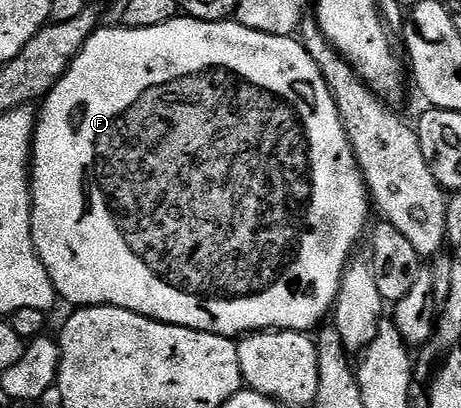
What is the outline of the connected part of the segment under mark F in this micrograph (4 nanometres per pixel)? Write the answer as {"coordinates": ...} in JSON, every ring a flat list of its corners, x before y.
{"coordinates":[[176,17,165,25,153,25,153,29,133,29,116,25,116,27,100,26,89,37,89,41,79,50,79,55,71,62,71,68,57,81,57,85,42,100,43,112,40,110,35,124,35,142,31,144,31,232,33,245,49,273,55,286,55,294,60,300,68,299,81,307,120,307,136,311,159,323,168,323,178,327,188,327,194,331,204,331,214,335,228,337,246,337,261,331,302,331,311,333,324,322,323,318,332,314,335,300,339,298,339,287,343,283,343,272,352,258,351,250,355,242,363,235,363,226,367,223,367,205,369,194,362,169,354,155,354,147,347,139,345,125,339,116,338,107,331,89,322,76,321,69,314,63,313,57,303,48,298,38,290,35,268,35,254,31,236,21,220,21,206,23,204,19]]}

